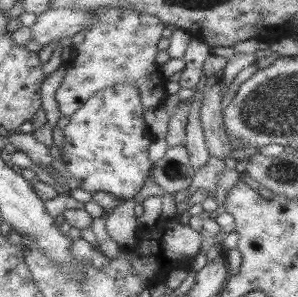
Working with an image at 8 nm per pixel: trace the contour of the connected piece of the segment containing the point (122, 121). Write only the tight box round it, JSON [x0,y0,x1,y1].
[61,84,151,200]

